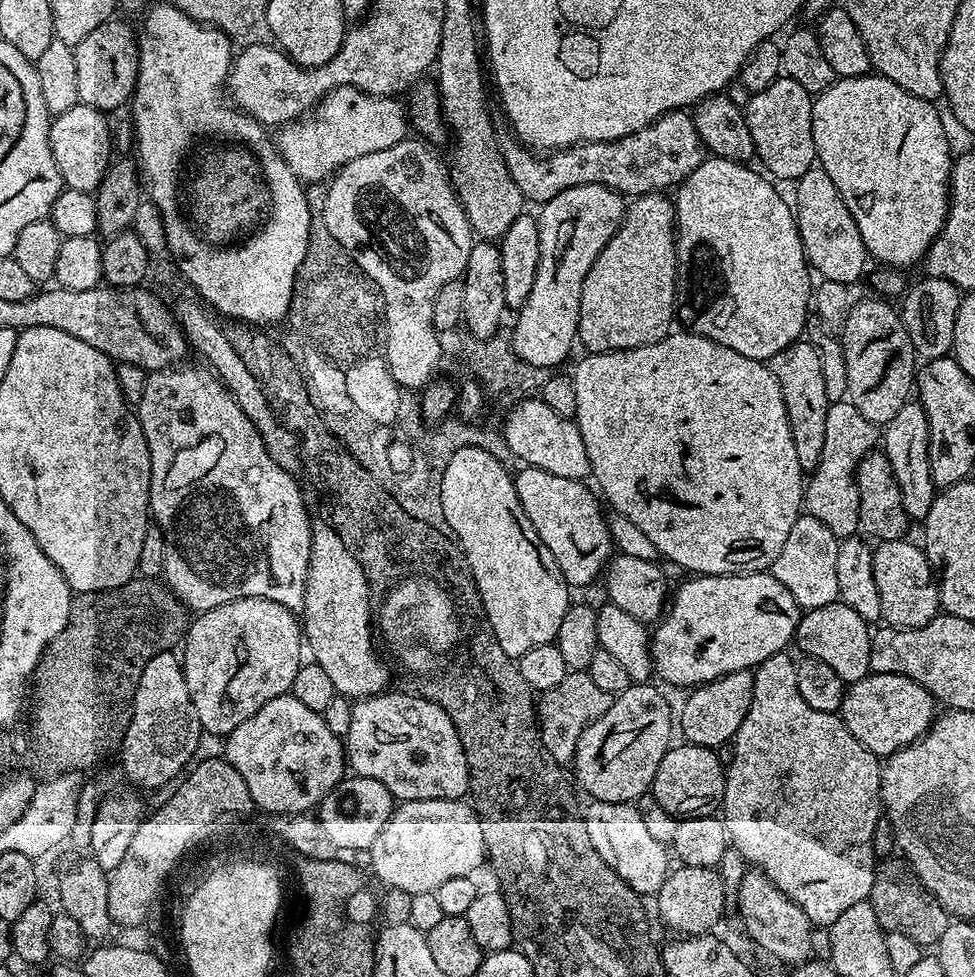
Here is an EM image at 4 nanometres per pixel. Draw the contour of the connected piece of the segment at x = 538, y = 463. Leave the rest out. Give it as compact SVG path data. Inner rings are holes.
M524 398L508 412L502 425L505 442L509 444L513 457L521 465L538 470L558 478L570 478L584 482L591 477L590 457L586 454L586 442L578 430L575 419L567 420L562 414L554 414L550 406L539 398Z

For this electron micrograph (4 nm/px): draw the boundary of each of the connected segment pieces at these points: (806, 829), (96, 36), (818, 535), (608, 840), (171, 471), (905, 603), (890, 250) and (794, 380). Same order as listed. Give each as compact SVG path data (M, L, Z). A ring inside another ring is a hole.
M787 651L774 654L766 658L754 670L754 698L750 702L750 710L738 730L735 741L732 744L734 758L726 766L726 775L724 778L724 803L722 805L722 819L726 830L728 831L728 843L731 847L736 848L738 853L744 859L744 863L753 869L764 873L790 902L794 902L810 918L813 926L831 926L837 918L842 915L842 910L850 910L854 902L868 900L872 895L874 886L874 874L878 857L872 848L872 839L876 824L882 819L882 801L880 798L880 769L882 767L881 757L866 750L850 730L846 730L844 721L840 719L835 712L823 712L814 710L798 694L798 674L796 673L796 660L788 657Z
M119 18L108 20L98 30L86 34L82 42L74 46L74 74L78 78L78 98L80 103L105 114L112 114L115 108L129 103L136 91L138 66L140 65L140 46L137 33L132 33L128 24Z
M802 514L794 522L778 558L771 566L771 574L790 590L801 610L835 604L840 599L838 590L837 559L840 540L818 518Z
M601 800L589 805L589 808L583 809L582 815L586 822L586 834L590 834L590 846L606 862L610 870L614 870L618 878L625 880L641 897L651 897L659 892L670 871L670 852L664 844L655 841L647 832L646 822L642 822L639 807Z
M173 366L160 368L156 372L148 372L146 390L142 390L142 398L138 405L142 434L146 438L146 446L150 450L148 507L155 527L160 528L166 538L166 566L163 579L181 605L188 610L193 608L193 613L196 614L214 610L215 607L234 602L238 598L270 598L287 608L303 609L308 567L311 560L314 520L308 517L308 504L304 501L304 492L300 489L299 482L296 481L297 477L278 466L277 462L270 458L258 430L254 428L254 423L242 412L239 402L207 367L184 367Z
M911 539L903 540L881 540L872 548L872 557L874 558L874 583L878 586L878 599L882 601L882 620L887 627L890 628L917 628L918 626L926 626L941 611L940 606L940 586L938 577L933 569L928 555L924 552L923 547L919 543L911 544Z
M879 74L840 78L831 84L825 92L819 93L812 101L812 129L814 130L814 146L819 167L830 174L834 186L838 186L838 194L842 194L842 202L846 202L846 210L854 218L858 226L858 234L862 234L862 242L866 246L869 257L873 261L881 260L881 265L892 270L905 270L911 264L919 265L928 254L928 247L936 241L936 235L942 230L944 220L948 217L948 202L950 199L950 181L952 178L952 161L954 151L948 145L948 132L944 129L944 120L936 113L937 105L930 100L923 100L890 82Z
M801 338L795 340L790 346L786 346L786 350L778 350L778 354L774 354L774 358L767 361L768 369L774 374L774 378L778 382L778 386L782 390L782 398L786 402L786 414L788 415L788 421L790 422L790 434L794 438L794 451L798 453L798 462L804 467L805 473L811 474L818 466L818 458L822 458L822 445L826 438L826 414L828 413L828 405L830 403L830 397L828 397L828 380L824 377L824 360L820 357L820 352L812 344L807 344L807 339Z

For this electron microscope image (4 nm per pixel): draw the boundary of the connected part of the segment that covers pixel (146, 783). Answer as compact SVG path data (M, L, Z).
M163 652L150 658L132 696L132 717L118 749L123 779L147 790L171 785L171 780L175 781L193 763L201 733L177 653Z

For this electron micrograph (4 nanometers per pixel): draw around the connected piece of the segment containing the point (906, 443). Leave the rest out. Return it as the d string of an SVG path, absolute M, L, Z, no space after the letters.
M918 402L904 404L902 410L898 410L898 414L894 414L894 418L883 425L882 451L886 458L890 458L890 466L894 469L894 478L902 494L902 506L909 521L923 522L926 514L930 514L932 499L938 489L930 474L930 426Z

